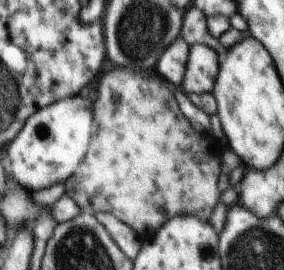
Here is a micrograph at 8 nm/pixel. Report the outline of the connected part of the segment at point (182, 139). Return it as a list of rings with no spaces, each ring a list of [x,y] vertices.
[[[122,67],[103,74],[97,89],[99,97],[94,104],[93,132],[87,154],[75,174],[65,182],[66,194],[76,200],[83,213],[111,213],[128,224],[143,240],[149,239],[163,223],[177,215],[193,215],[208,222],[220,201],[218,178],[224,151],[219,140],[211,133],[198,133],[191,128],[188,119],[181,114],[171,85],[152,74]]]

